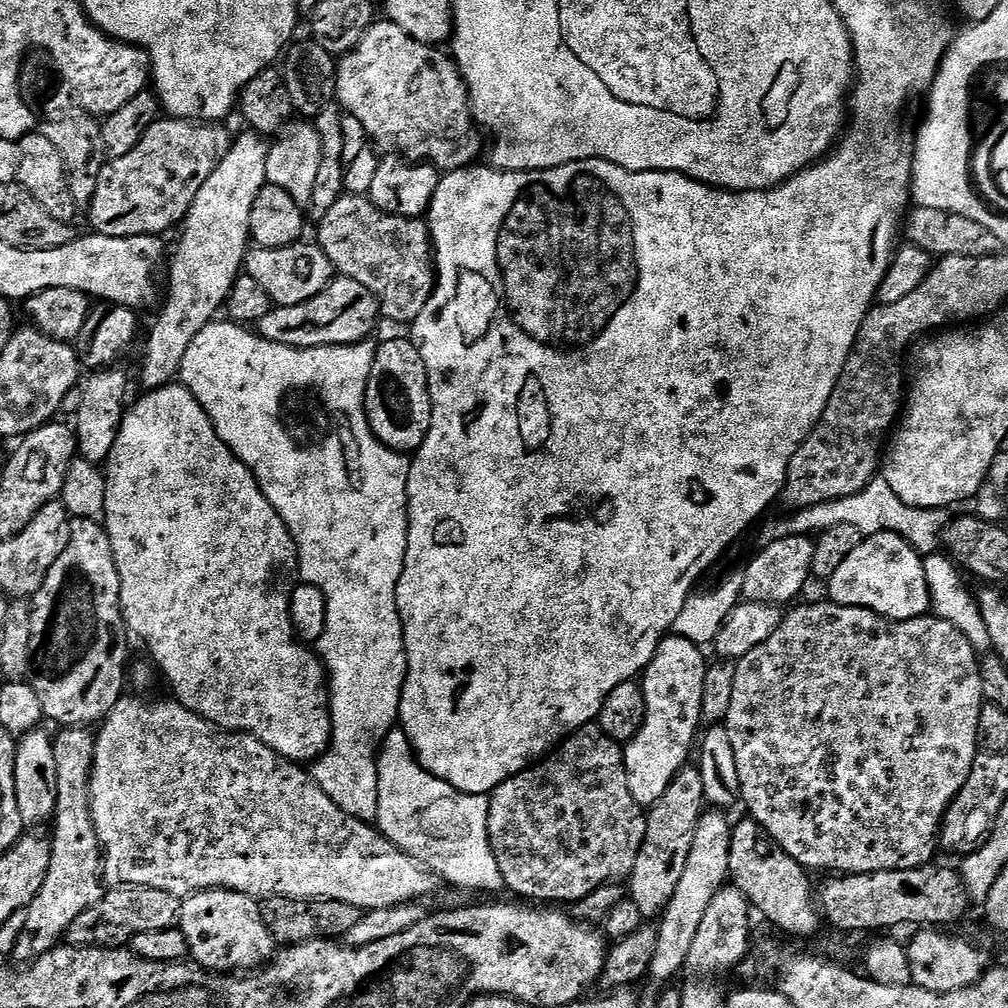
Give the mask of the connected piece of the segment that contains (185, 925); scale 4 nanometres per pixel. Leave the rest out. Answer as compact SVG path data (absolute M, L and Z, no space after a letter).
M208 888L204 892L195 892L193 896L187 897L180 906L178 927L186 938L191 959L200 967L217 974L236 974L241 970L255 970L267 965L278 945L270 930L264 925L260 909L257 897L232 892L229 888Z

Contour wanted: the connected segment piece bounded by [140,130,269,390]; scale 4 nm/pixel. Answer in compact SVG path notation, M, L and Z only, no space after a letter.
M251 130L237 135L226 158L222 158L222 162L218 162L218 170L206 178L202 190L198 190L198 198L194 198L188 215L184 217L184 233L176 246L176 257L173 260L171 257L167 269L168 301L148 336L148 353L140 368L140 380L145 389L163 388L177 379L182 358L186 358L186 350L190 350L190 342L194 342L200 331L217 319L216 311L227 305L232 287L242 275L244 258L248 255L250 210L254 210L254 198L258 198L268 183L268 150L269 145L263 135Z

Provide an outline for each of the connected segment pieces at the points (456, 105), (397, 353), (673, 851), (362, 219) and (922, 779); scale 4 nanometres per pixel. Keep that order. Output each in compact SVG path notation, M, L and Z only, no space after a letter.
M381 20L381 24L380 21L373 23L356 48L339 57L336 65L336 100L341 109L351 119L353 116L373 140L371 143L381 144L385 153L432 164L445 173L469 167L475 161L472 159L480 148L480 140L476 137L478 128L472 115L468 86L460 75L455 59L448 54L443 56L439 47L410 38L402 26L393 24L391 20Z
M411 339L408 340L388 340L381 348L375 349L376 357L364 395L364 409L372 433L386 447L401 454L415 453L422 446L432 417L428 371L419 347Z
M685 766L666 786L666 794L647 809L646 834L638 850L638 858L632 867L632 875L627 877L627 895L638 906L641 917L659 918L663 916L674 890L686 868L686 858L690 856L690 846L694 842L694 830L705 811L704 787L699 767Z
M345 194L338 198L338 202L334 202L334 206L330 206L330 210L326 210L324 216L319 217L318 224L320 224L320 229L317 230L317 237L315 236L315 239L318 241L320 249L326 254L326 258L330 258L333 269L338 270L339 275L354 278L354 282L362 282L362 286L366 286L366 290L370 290L370 294L376 296L376 300L380 304L383 319L397 320L400 324L406 323L407 320L408 323L415 321L417 314L424 309L426 302L431 298L432 289L436 287L436 266L432 250L432 235L428 233L427 223L420 218L411 220L405 216L395 216L389 212L384 212L373 200L368 199L367 196Z
M823 603L793 607L793 612L781 619L778 630L774 630L762 646L754 646L750 654L735 661L734 695L730 697L730 710L722 724L734 750L740 783L739 799L748 807L747 815L757 820L768 832L768 837L805 870L817 868L820 872L828 872L824 874L871 874L901 872L931 865L932 855L938 852L940 821L944 819L944 811L951 806L958 790L962 790L978 755L976 739L980 713L986 705L978 653L962 630L935 614L909 620L888 620L865 608Z

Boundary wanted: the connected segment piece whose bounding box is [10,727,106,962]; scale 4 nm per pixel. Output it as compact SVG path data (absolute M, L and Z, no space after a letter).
M65 727L54 736L54 763L58 766L56 782L56 829L50 835L52 853L50 870L42 890L32 905L23 913L24 929L18 934L16 948L11 959L31 962L57 947L56 940L67 933L68 928L90 906L102 899L106 888L102 883L102 849L92 825L92 811L88 801L88 780L92 776L92 759L96 757L96 741L91 731L83 727Z

